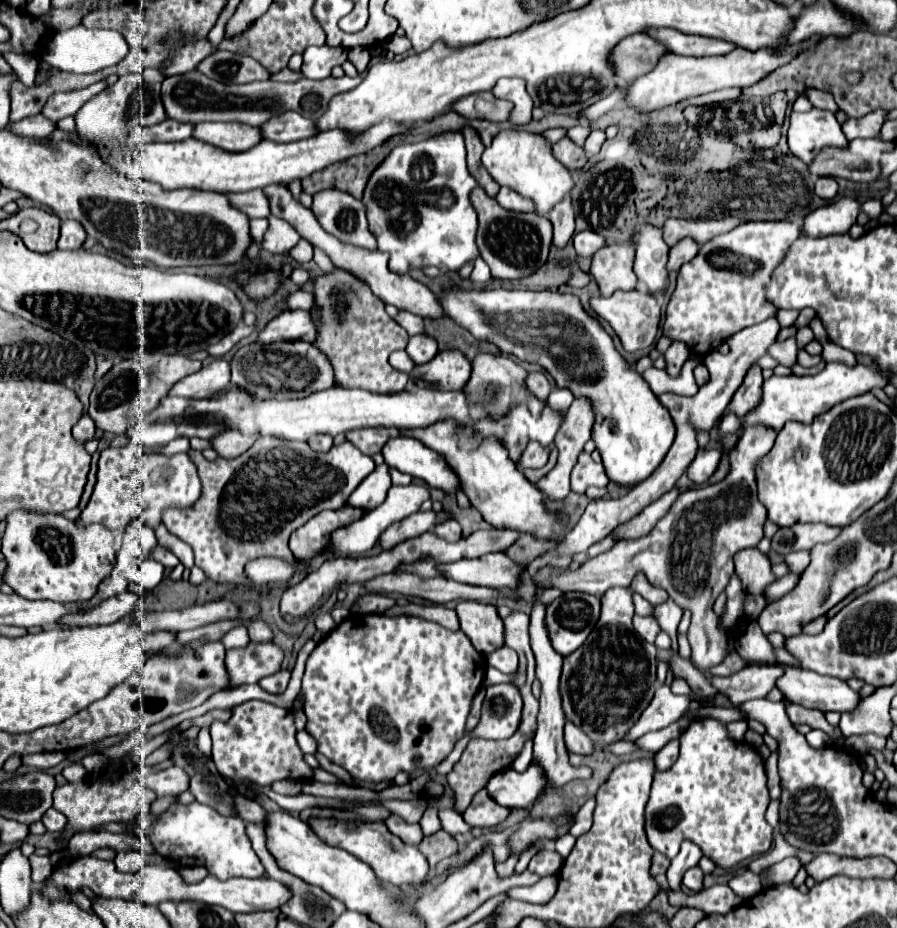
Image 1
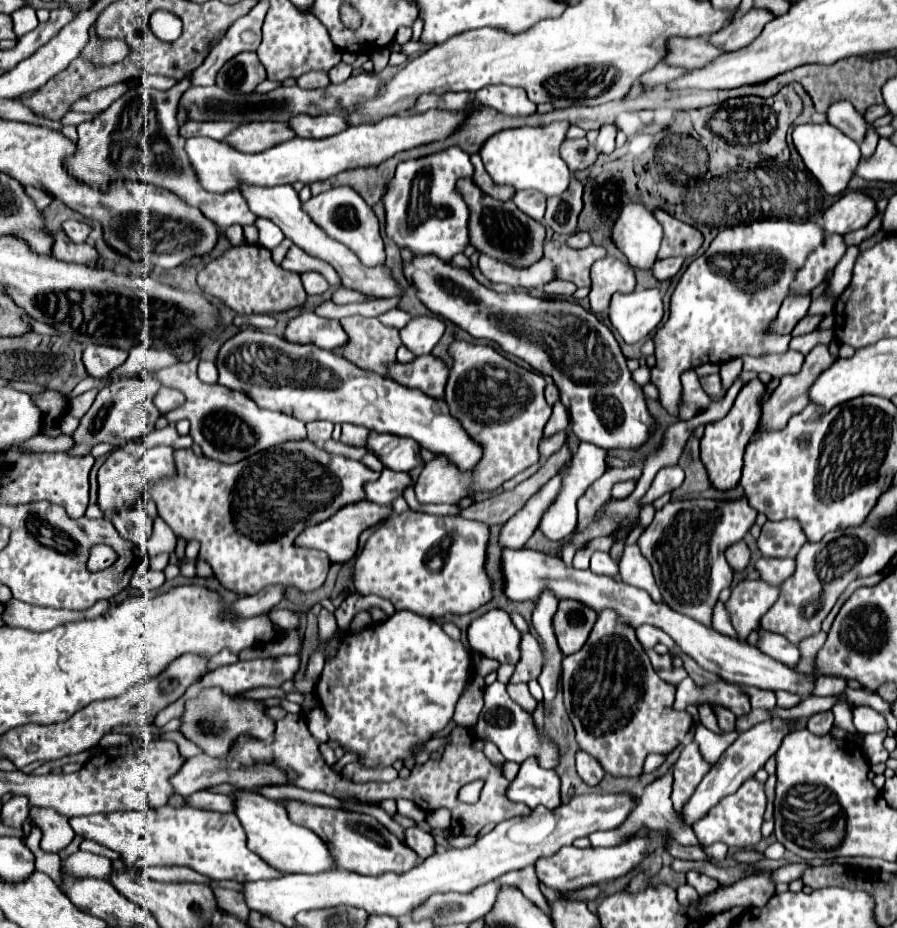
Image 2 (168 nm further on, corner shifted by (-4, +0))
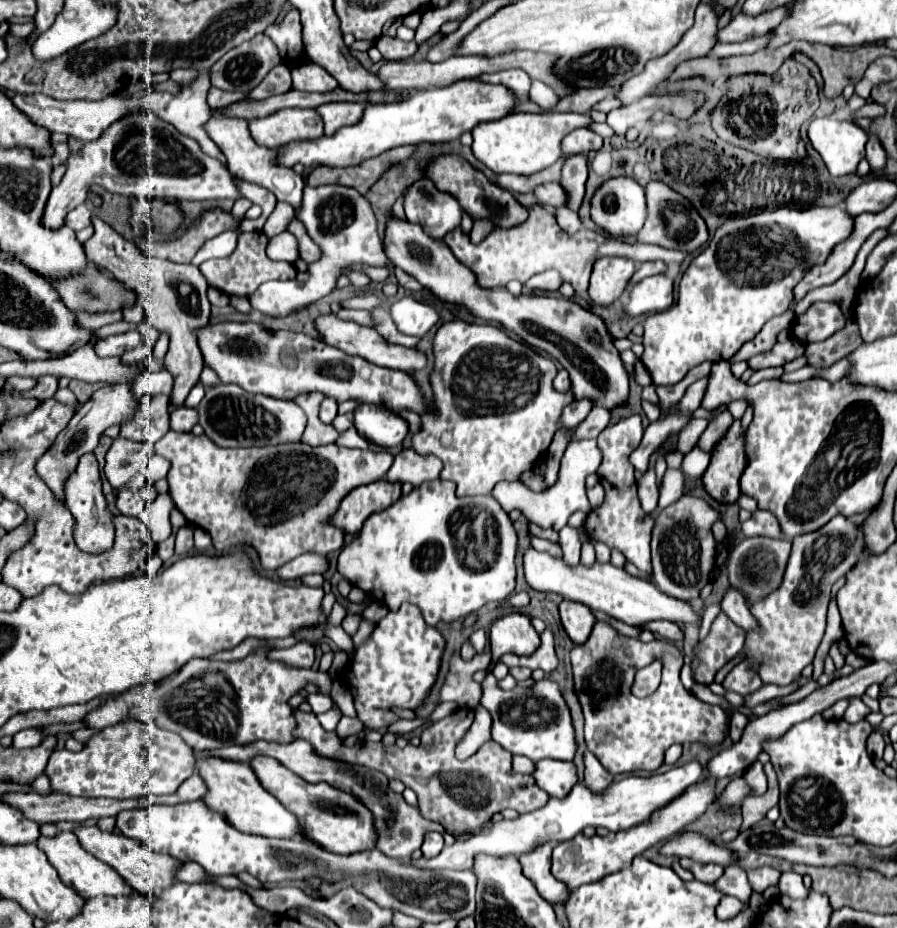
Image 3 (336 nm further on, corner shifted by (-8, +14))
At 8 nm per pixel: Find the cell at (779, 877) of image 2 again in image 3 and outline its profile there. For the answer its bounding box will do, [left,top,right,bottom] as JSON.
[748,866,780,892]

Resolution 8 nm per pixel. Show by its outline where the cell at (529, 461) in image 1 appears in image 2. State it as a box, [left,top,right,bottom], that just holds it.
[540,430,568,460]

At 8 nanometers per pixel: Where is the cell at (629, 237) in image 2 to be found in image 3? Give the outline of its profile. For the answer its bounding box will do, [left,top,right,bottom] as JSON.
[592,178,648,238]

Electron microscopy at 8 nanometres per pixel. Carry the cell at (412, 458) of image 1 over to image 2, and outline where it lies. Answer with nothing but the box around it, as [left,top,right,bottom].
[368,432,422,472]

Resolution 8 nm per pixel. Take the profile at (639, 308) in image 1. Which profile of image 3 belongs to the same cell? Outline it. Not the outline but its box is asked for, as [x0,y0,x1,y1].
[624,274,672,318]

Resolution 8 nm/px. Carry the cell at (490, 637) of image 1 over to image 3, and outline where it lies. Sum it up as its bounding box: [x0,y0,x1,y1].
[490,612,540,660]

